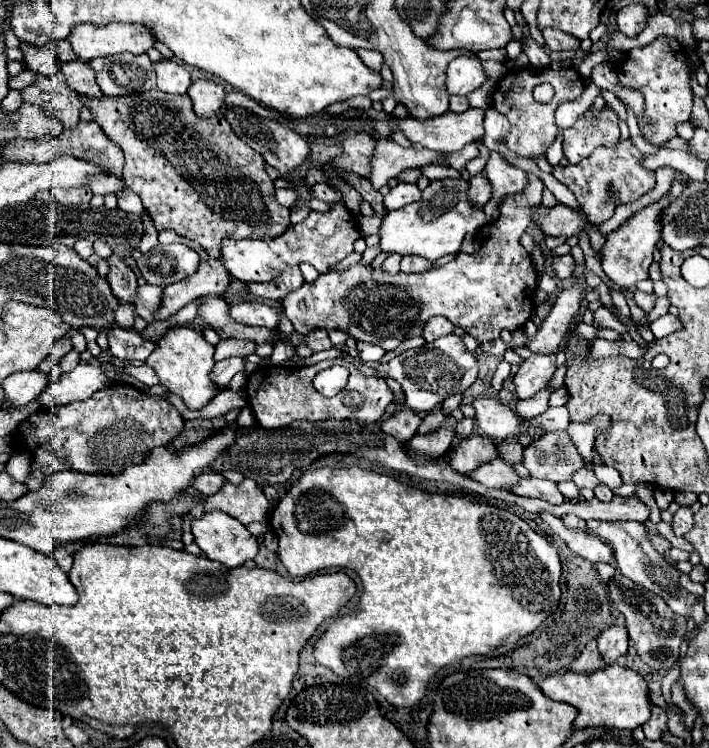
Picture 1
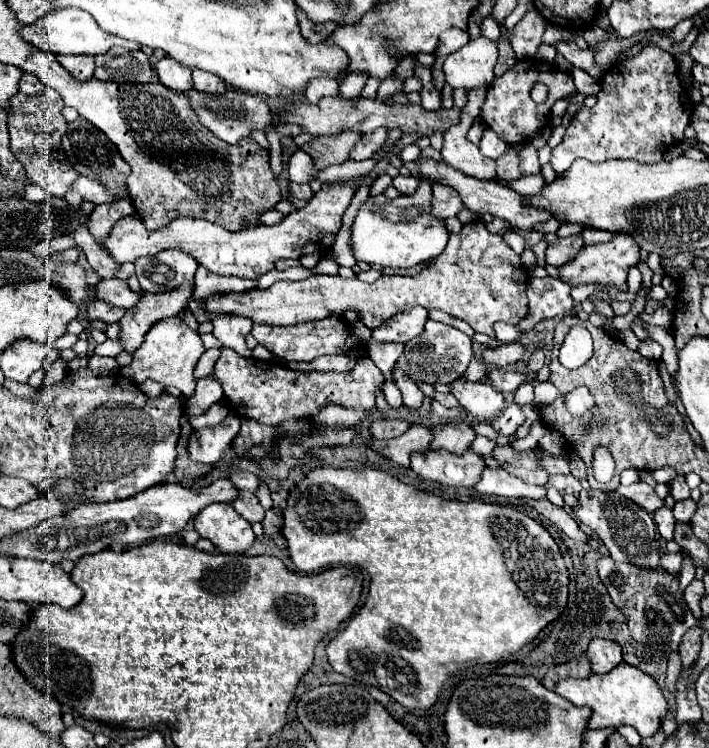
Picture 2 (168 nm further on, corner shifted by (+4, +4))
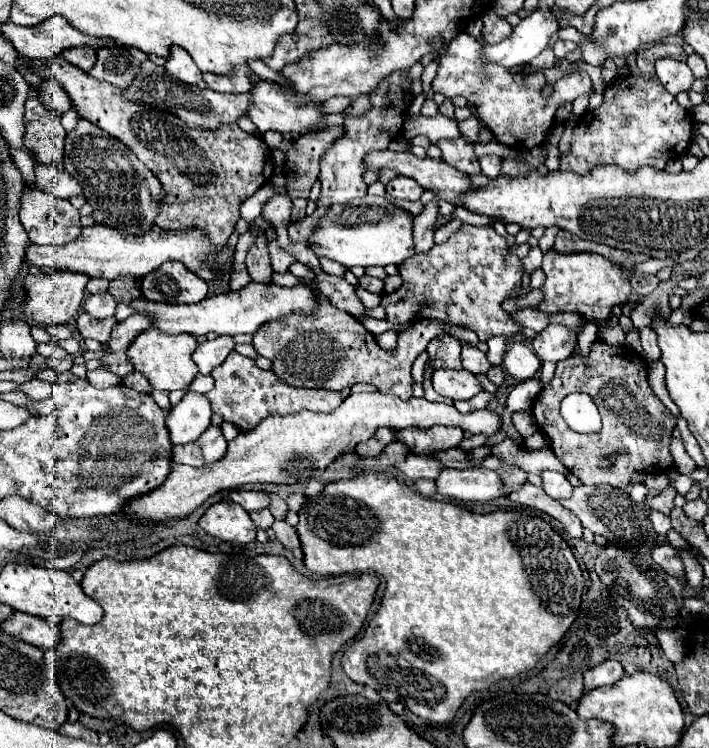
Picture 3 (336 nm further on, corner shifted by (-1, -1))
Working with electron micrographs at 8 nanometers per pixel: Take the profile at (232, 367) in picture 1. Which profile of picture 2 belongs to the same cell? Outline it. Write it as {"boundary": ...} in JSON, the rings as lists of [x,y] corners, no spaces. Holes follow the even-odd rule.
{"boundary":[[[213,375],[201,377],[197,381],[195,395],[185,401],[185,413],[189,417],[205,413],[213,403],[219,403],[223,399],[223,387],[219,387],[219,381]]]}

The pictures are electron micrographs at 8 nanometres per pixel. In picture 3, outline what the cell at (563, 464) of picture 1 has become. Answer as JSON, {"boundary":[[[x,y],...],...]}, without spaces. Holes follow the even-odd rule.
{"boundary":[[[488,456],[488,458],[482,462],[482,466],[488,468],[488,470],[494,470],[494,472],[500,476],[506,494],[514,492],[516,488],[520,488],[520,486],[526,482],[526,472],[522,472],[522,470],[516,468],[516,466],[504,464],[504,462],[500,462],[498,458],[494,458],[494,456]]]}

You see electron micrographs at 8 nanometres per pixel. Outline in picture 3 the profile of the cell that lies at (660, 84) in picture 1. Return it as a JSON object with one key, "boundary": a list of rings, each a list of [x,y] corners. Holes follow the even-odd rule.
{"boundary":[[[654,44],[648,50],[636,54],[640,68],[638,76],[618,76],[606,90],[604,102],[598,110],[588,110],[574,130],[572,152],[560,158],[560,170],[584,174],[592,166],[616,164],[626,172],[636,172],[642,166],[664,168],[668,160],[682,158],[692,142],[692,118],[676,98],[662,88],[658,80],[650,80],[654,74],[654,62],[658,58],[686,60],[688,54],[676,44]]]}

